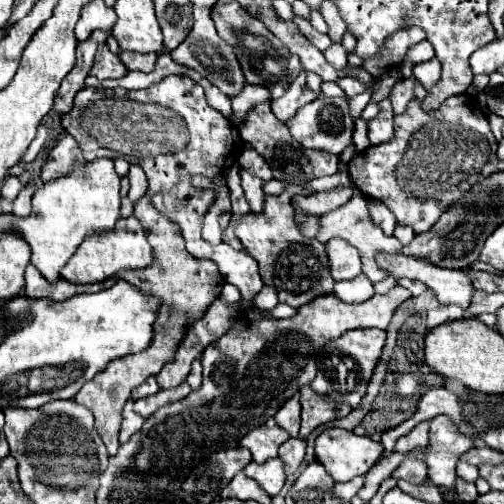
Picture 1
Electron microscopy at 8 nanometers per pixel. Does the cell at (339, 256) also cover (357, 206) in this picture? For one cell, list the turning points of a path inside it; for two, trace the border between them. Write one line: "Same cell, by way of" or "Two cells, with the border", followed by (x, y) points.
Two cells, with the border (325, 244), (334, 237), (345, 239), (348, 243), (351, 243), (359, 251), (362, 273)

